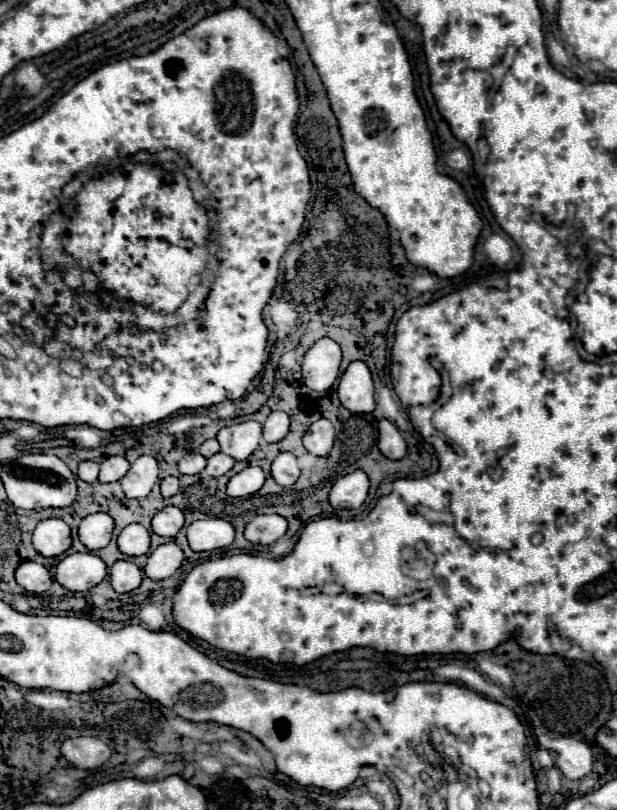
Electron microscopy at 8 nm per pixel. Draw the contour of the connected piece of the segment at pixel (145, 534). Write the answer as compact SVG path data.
M128 524L118 536L118 548L126 556L142 556L150 550L150 532L142 524Z

